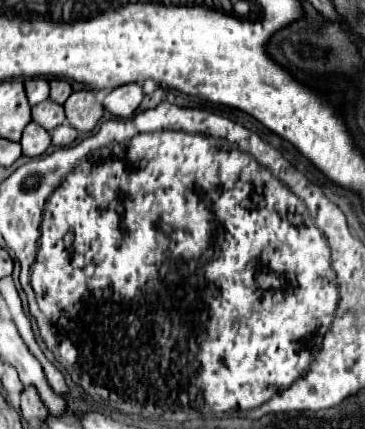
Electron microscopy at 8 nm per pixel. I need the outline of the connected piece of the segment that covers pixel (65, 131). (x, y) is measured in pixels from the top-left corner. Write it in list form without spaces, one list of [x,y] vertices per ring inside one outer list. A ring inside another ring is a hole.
[[[61,124],[57,126],[53,132],[51,132],[51,138],[53,138],[53,146],[69,146],[75,142],[77,138],[77,130],[71,128],[69,124]]]

